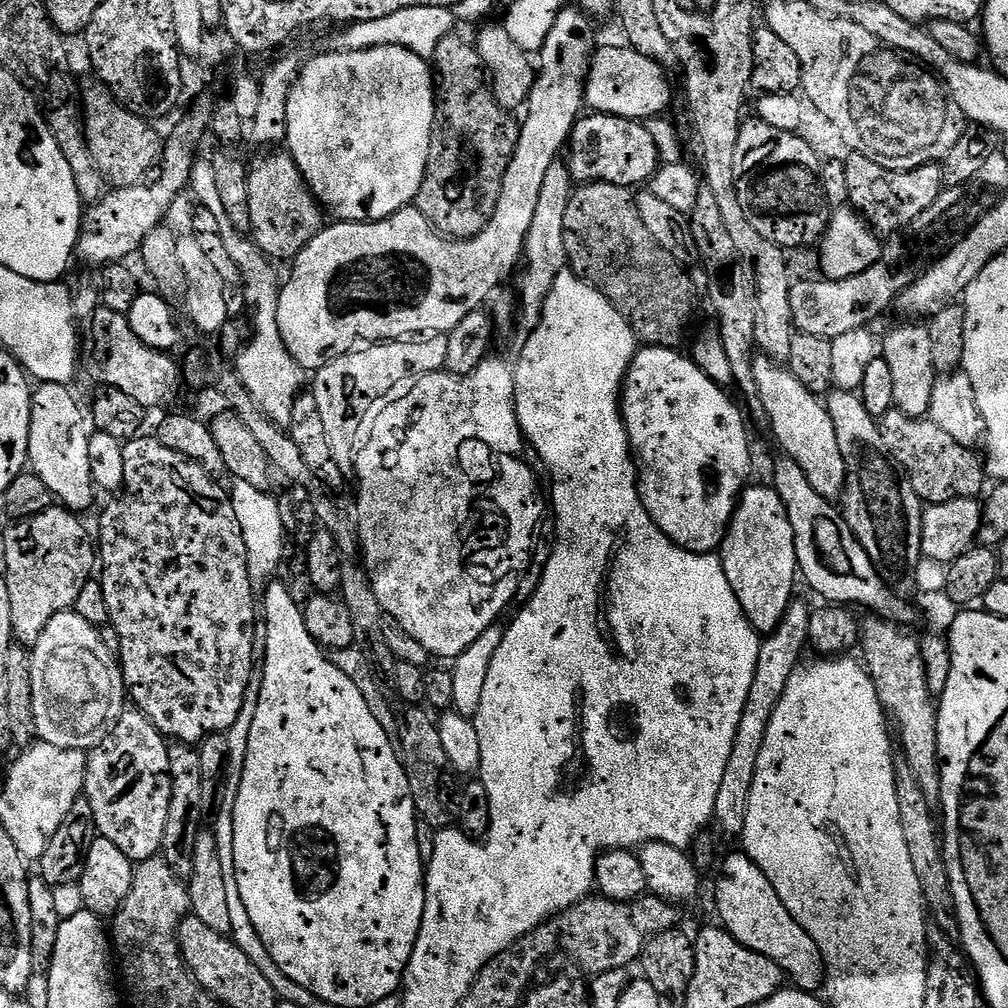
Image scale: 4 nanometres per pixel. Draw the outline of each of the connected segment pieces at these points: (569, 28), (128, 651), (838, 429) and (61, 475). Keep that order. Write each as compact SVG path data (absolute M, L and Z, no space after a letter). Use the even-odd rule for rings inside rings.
M565 6L558 14L554 30L546 34L546 42L538 53L536 85L528 95L528 117L520 124L520 138L508 167L504 192L498 198L492 221L478 235L471 240L453 240L437 232L418 209L409 206L386 220L329 223L295 257L292 273L286 276L280 289L278 328L282 330L286 348L304 369L322 369L338 357L357 351L362 342L371 346L419 334L452 332L468 312L485 307L488 295L499 286L500 280L517 271L524 255L526 234L530 234L530 222L534 222L542 178L546 178L546 170L561 155L560 147L563 149L569 143L572 128L586 108L588 69L598 48L596 28L592 24L595 24L593 17L587 12Z
M141 434L124 445L126 458L126 478L122 491L116 500L100 516L100 540L98 536L98 564L104 568L102 583L106 594L106 606L110 606L110 624L118 634L118 659L120 669L124 672L124 686L127 695L135 707L158 731L169 741L177 744L199 746L207 736L216 732L225 734L238 722L238 714L242 714L242 702L248 693L250 682L254 678L252 672L252 655L258 652L258 596L252 593L254 581L248 569L248 551L242 538L242 526L234 514L232 497L227 491L219 488L217 481L208 475L202 466L190 462L182 454L170 450L170 446L162 446L162 442L151 435Z
M833 390L826 397L826 407L834 422L834 434L838 434L838 450L842 450L842 462L846 466L846 482L842 493L844 521L850 526L858 542L862 542L866 554L870 554L874 566L881 574L888 578L911 577L922 558L922 518L925 505L903 468L896 463L890 450L886 450L877 417L868 413L856 392Z
M40 384L32 393L32 417L30 418L30 442L28 443L28 459L30 461L31 471L38 474L38 478L42 478L42 482L46 482L46 486L50 486L53 497L68 511L77 514L84 514L84 511L92 504L92 492L94 493L94 485L92 475L90 474L90 420L80 409L80 404L76 401L76 396L72 393L73 389L66 384Z

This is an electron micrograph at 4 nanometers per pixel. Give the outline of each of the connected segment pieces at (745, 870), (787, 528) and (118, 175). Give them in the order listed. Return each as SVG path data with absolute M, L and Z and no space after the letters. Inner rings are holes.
M737 850L722 860L719 861L720 877L716 880L716 912L720 915L719 923L735 940L742 942L742 946L770 958L770 962L779 966L795 987L819 993L824 986L825 974L824 959L818 950L818 942L814 942L814 938L810 938L810 934L806 934L806 930L802 930L799 922L792 917L790 910L786 910L782 898L778 898L778 890L770 886L770 878L766 878L766 874L758 870L747 852Z
M765 484L748 486L741 491L736 513L732 515L718 552L730 590L736 592L746 618L761 634L772 632L778 622L782 622L786 610L794 602L792 591L796 588L796 580L798 584L794 526L790 526L786 506L782 506L782 498L775 487Z
M92 78L88 85L83 85L80 92L80 102L84 110L84 133L88 138L88 145L92 151L92 156L96 160L96 165L100 167L100 174L112 188L129 188L141 183L144 176L152 167L161 163L164 155L165 137L159 136L151 128L149 121L141 116L139 111L133 110L124 101L117 98L108 87L100 83L99 79Z

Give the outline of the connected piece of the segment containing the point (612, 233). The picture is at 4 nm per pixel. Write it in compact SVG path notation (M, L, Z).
M585 183L584 200L577 199L571 213L566 239L568 241L567 267L580 279L592 284L600 293L612 301L612 305L624 316L632 327L637 341L644 346L657 348L681 347L684 335L692 324L696 312L696 284L685 265L679 264L665 248L654 242L654 234L646 230L642 214L638 214L633 189L602 183Z

